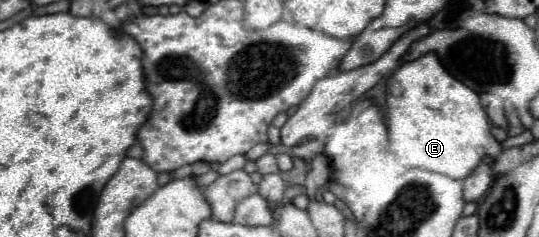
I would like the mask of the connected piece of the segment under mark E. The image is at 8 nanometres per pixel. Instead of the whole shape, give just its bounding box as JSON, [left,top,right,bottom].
[387,52,501,180]

